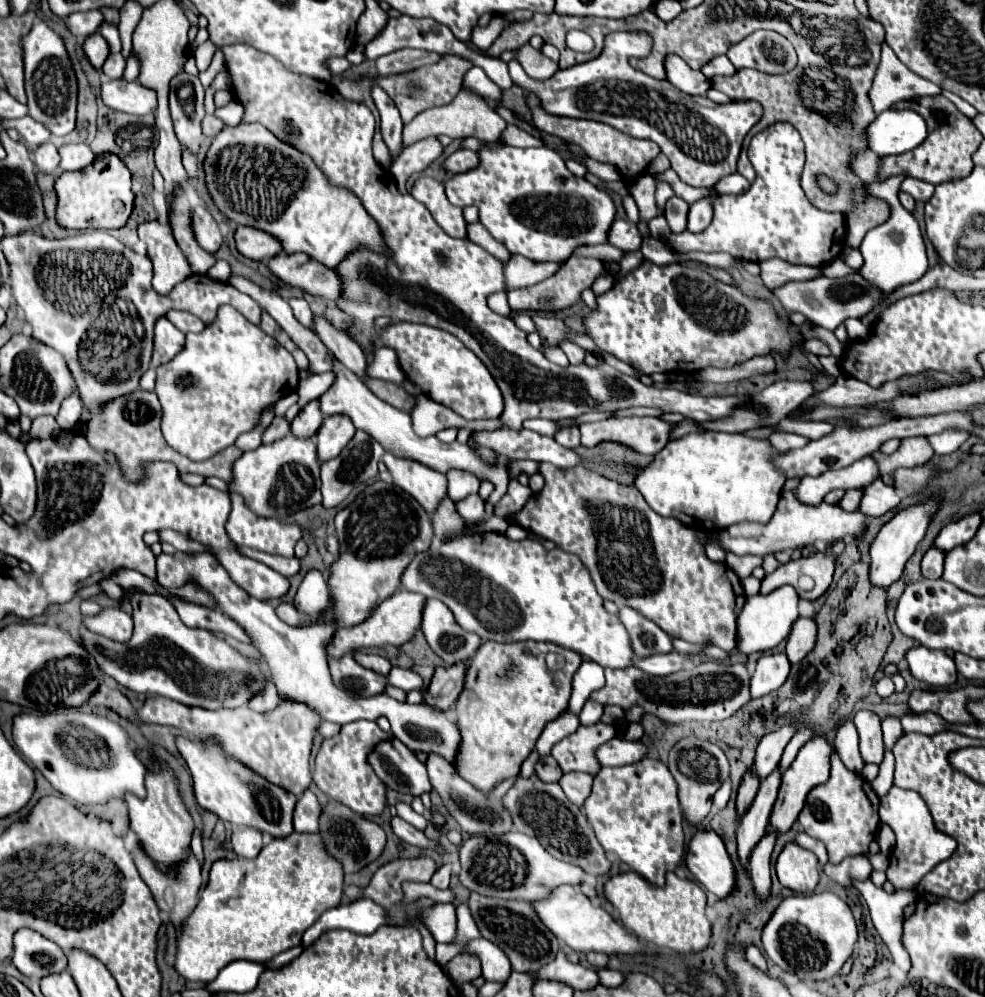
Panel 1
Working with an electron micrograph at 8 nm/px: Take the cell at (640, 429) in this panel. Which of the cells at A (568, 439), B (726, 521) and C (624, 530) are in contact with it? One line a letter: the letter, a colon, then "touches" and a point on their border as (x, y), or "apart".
A: touches (580, 435)
B: touches (661, 448)
C: apart

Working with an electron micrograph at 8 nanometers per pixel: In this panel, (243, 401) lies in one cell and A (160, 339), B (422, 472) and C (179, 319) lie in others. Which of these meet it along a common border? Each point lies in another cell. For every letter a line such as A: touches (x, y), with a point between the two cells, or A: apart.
A: touches (176, 355)
B: apart
C: touches (197, 332)

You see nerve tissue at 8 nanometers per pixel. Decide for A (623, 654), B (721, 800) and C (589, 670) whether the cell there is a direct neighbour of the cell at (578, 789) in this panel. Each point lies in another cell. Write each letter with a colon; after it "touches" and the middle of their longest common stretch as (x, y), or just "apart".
A: apart
B: apart
C: apart

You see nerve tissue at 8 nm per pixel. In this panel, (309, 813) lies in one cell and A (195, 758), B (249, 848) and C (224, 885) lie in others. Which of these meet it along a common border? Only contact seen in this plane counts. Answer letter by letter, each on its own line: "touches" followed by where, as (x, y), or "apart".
A: touches (292, 814)
B: apart
C: touches (303, 832)

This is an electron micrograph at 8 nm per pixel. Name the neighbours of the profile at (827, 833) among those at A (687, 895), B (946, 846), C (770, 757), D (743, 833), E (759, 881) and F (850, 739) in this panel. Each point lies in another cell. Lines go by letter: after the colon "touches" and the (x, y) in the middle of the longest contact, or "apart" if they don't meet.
A: apart
B: touches (878, 811)
C: apart
D: apart
E: apart
F: touches (844, 763)

